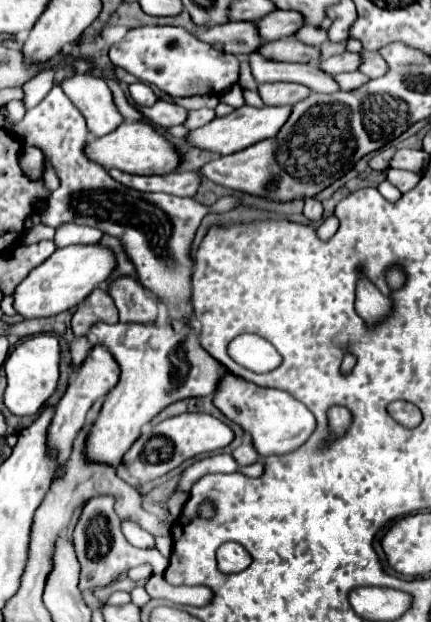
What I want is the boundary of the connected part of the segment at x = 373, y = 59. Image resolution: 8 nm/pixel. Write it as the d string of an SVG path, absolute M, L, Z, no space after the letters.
M363 51L363 63L361 63L359 71L365 73L369 79L377 79L377 77L385 75L387 63L385 63L385 59L381 59L381 55L377 51L375 53Z

